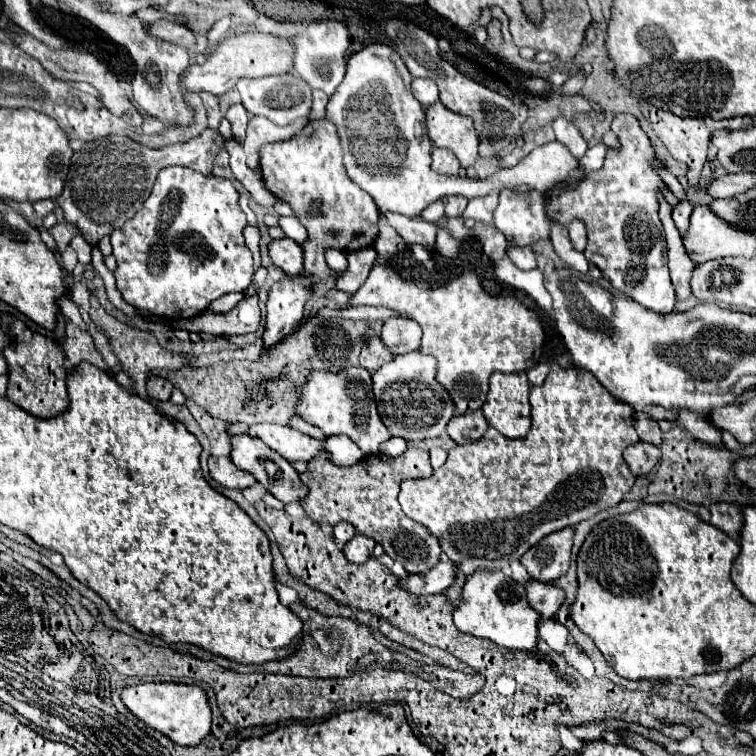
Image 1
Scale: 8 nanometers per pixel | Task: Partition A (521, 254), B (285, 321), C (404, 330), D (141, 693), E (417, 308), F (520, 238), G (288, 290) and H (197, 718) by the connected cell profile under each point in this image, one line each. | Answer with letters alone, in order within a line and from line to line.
A
B G
C
D H
E
F

